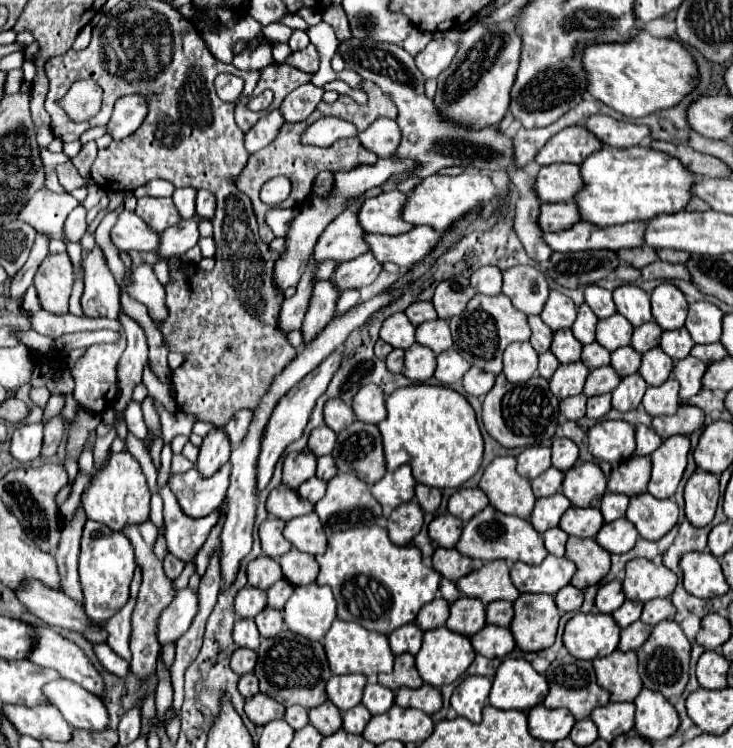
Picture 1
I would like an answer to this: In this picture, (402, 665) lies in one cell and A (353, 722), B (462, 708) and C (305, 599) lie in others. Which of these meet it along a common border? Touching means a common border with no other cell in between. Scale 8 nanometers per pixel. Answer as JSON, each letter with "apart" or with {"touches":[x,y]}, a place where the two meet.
{"A":"apart","B":"apart","C":"apart"}

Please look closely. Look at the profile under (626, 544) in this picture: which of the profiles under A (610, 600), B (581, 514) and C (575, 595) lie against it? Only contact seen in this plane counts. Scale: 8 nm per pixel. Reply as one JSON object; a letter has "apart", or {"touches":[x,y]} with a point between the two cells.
{"A":"apart","B":{"touches":[598,530]},"C":"apart"}

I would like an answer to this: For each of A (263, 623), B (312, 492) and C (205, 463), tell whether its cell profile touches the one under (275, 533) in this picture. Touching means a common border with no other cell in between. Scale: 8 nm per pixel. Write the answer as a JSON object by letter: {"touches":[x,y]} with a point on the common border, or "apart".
{"A":"apart","B":"apart","C":"apart"}

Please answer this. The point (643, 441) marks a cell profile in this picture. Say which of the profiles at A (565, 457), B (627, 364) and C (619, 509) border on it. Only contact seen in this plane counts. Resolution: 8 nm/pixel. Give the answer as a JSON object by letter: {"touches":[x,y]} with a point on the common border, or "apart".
{"A":"apart","B":"apart","C":"apart"}

